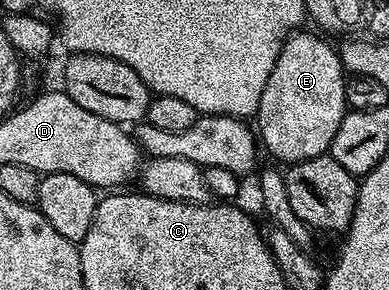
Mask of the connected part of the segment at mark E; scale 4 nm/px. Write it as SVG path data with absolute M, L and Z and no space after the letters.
M298 30L285 41L283 50L279 50L279 58L271 70L271 78L267 78L267 86L259 98L259 106L255 117L255 128L259 133L260 143L277 160L285 160L286 165L296 164L299 160L310 160L328 153L331 142L335 138L335 130L339 130L339 122L345 117L345 82L347 73L341 63L341 53L332 48L326 37L312 36L306 30Z

